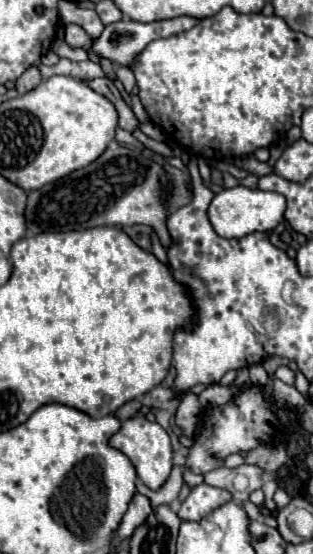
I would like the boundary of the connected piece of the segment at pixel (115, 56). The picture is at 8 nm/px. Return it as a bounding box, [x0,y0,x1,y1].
[91,16,199,68]

